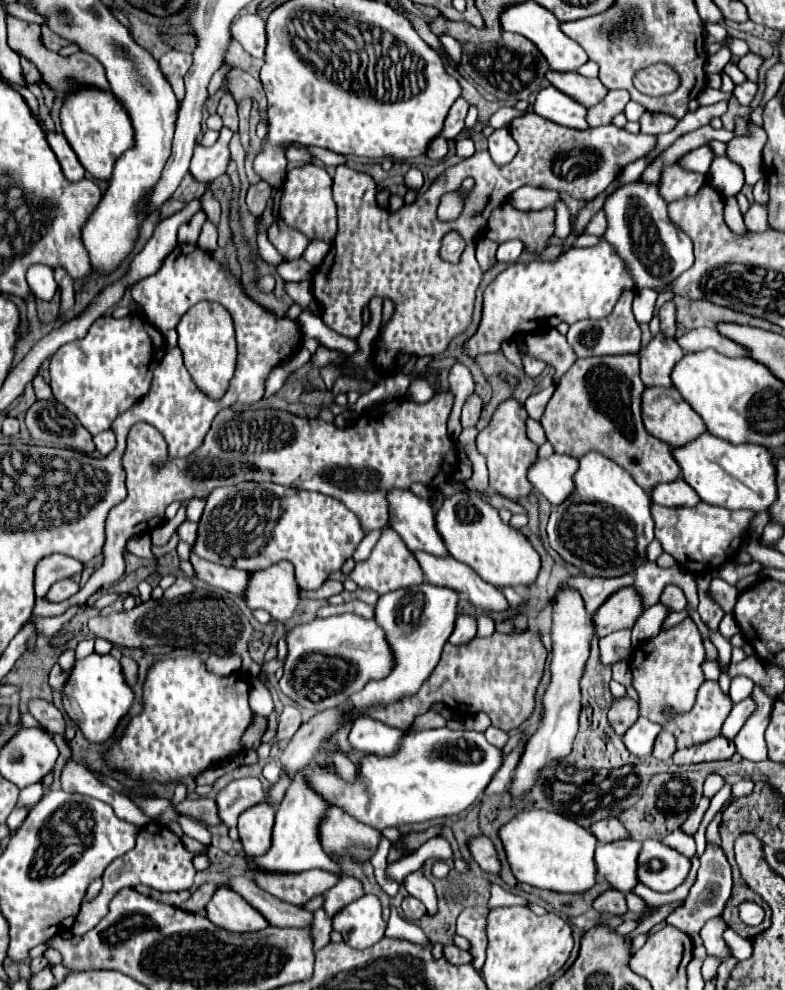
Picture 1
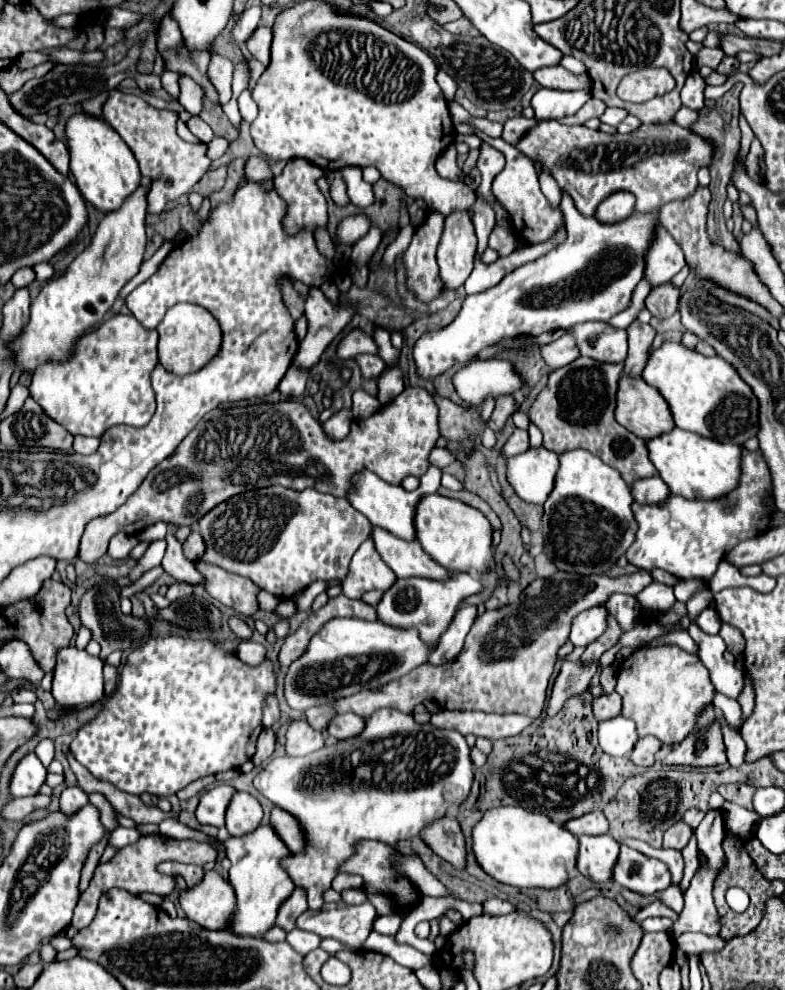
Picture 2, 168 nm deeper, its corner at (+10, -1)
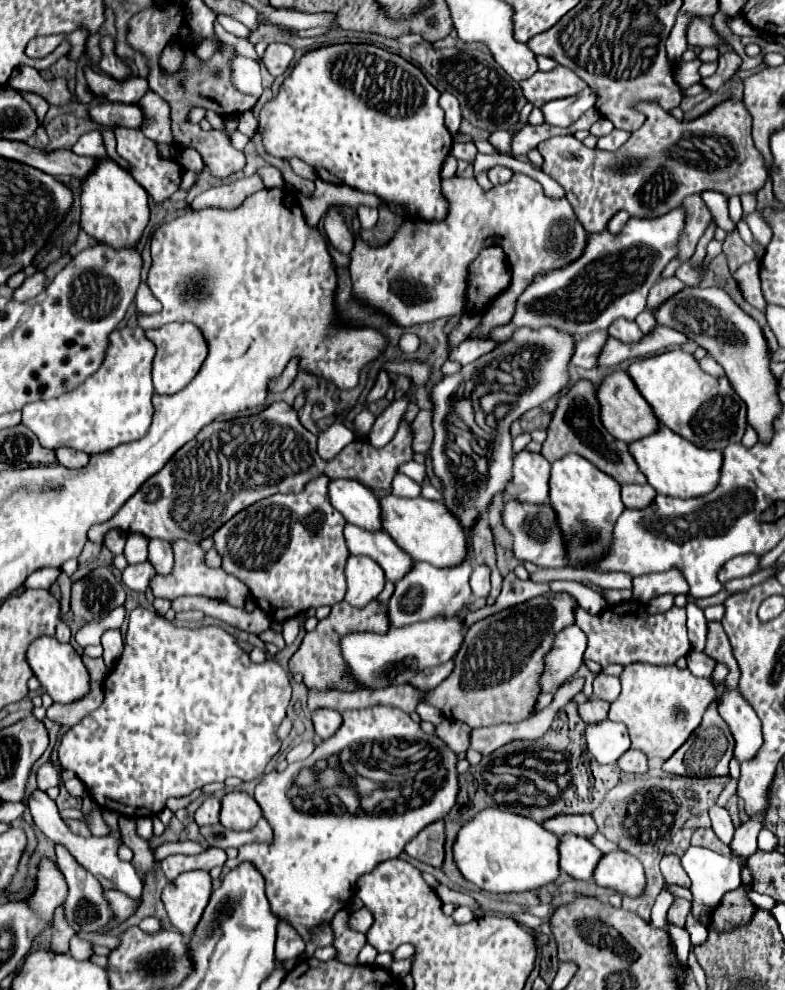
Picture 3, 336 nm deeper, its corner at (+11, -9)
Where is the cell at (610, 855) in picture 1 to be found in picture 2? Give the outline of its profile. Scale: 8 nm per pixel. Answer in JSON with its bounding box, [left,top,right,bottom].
[577,836,619,884]

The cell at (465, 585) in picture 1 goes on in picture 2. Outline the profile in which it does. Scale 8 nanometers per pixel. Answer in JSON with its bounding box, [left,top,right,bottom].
[371,528,449,580]

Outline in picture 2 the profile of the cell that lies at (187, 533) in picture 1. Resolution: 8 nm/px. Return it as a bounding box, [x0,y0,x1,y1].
[183,524,205,562]

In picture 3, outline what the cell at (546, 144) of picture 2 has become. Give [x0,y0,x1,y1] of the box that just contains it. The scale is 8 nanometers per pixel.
[538,100,768,234]

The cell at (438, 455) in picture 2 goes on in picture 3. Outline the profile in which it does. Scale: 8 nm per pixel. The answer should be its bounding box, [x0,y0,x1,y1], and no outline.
[400,462,426,482]

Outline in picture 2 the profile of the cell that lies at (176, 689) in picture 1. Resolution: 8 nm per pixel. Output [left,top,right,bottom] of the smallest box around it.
[71,636,277,798]

